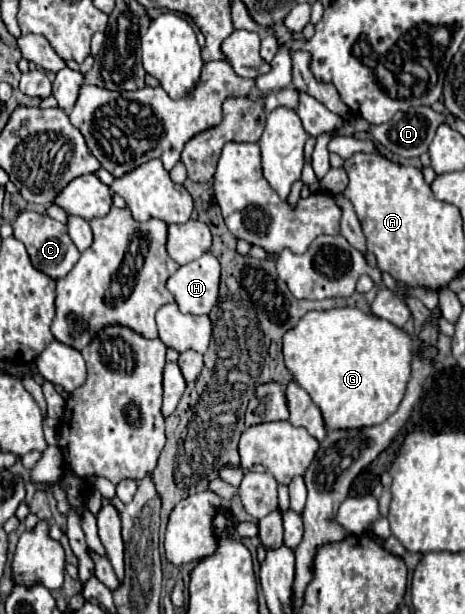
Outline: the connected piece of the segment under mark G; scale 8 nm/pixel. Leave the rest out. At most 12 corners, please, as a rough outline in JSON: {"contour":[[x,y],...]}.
{"contour":[[358,308],[308,312],[284,362],[328,428],[396,412],[414,340]]}

